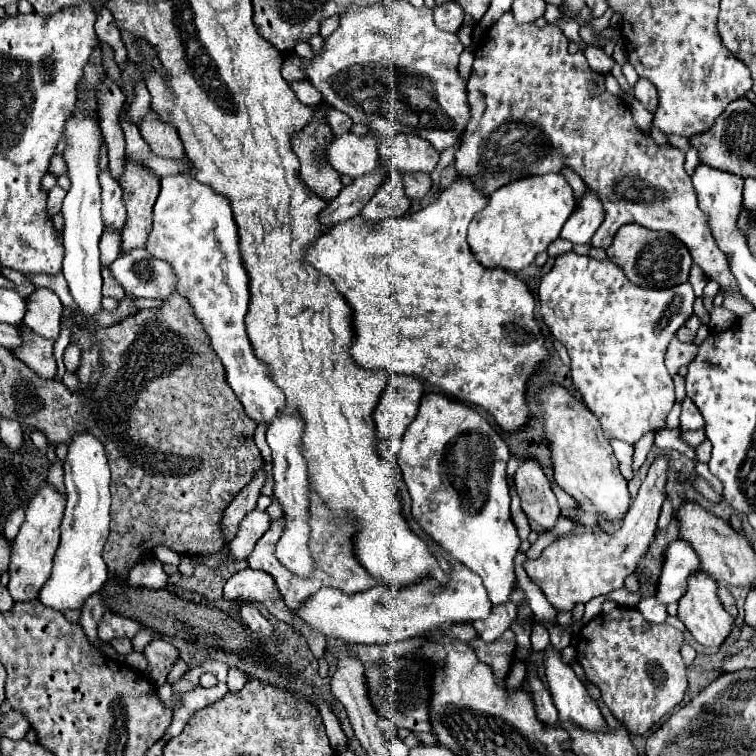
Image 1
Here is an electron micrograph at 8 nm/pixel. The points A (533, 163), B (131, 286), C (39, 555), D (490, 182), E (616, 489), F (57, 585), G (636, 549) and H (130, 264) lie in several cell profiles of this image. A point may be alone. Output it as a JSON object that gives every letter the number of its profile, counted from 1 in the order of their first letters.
{"A":1,"B":2,"C":3,"D":1,"E":4,"F":5,"G":6,"H":2}

